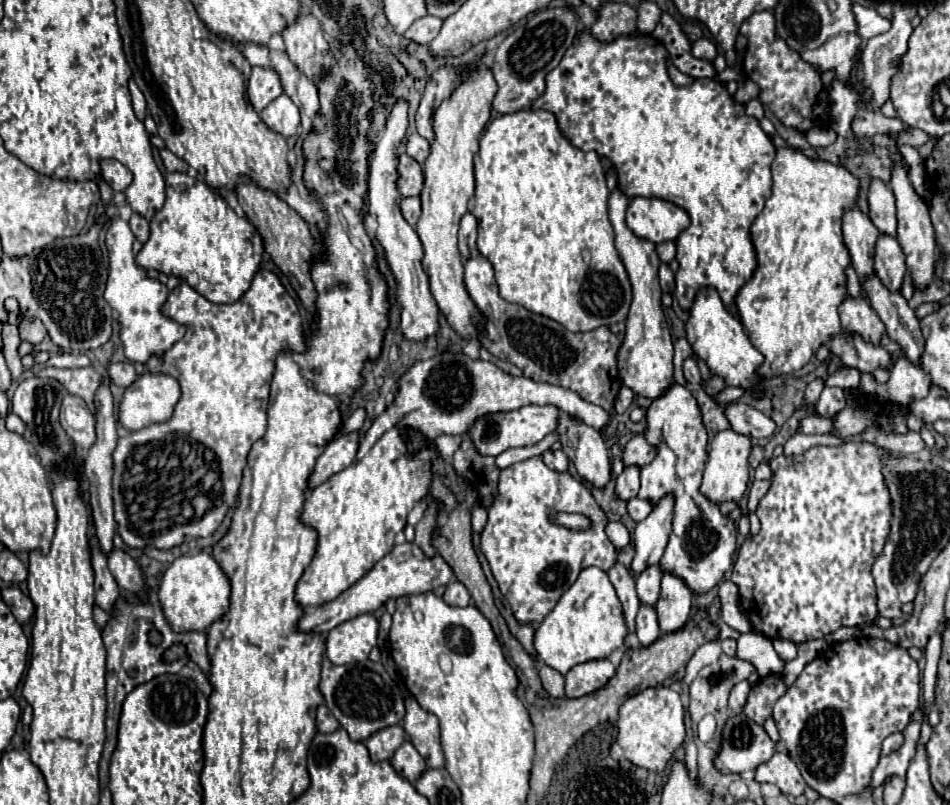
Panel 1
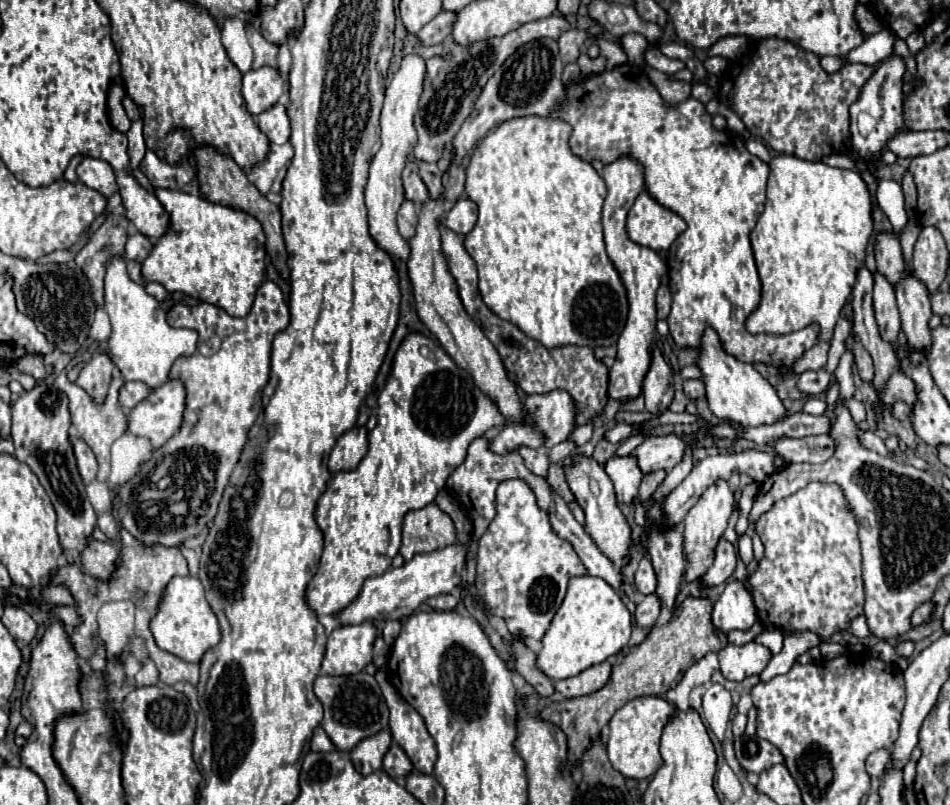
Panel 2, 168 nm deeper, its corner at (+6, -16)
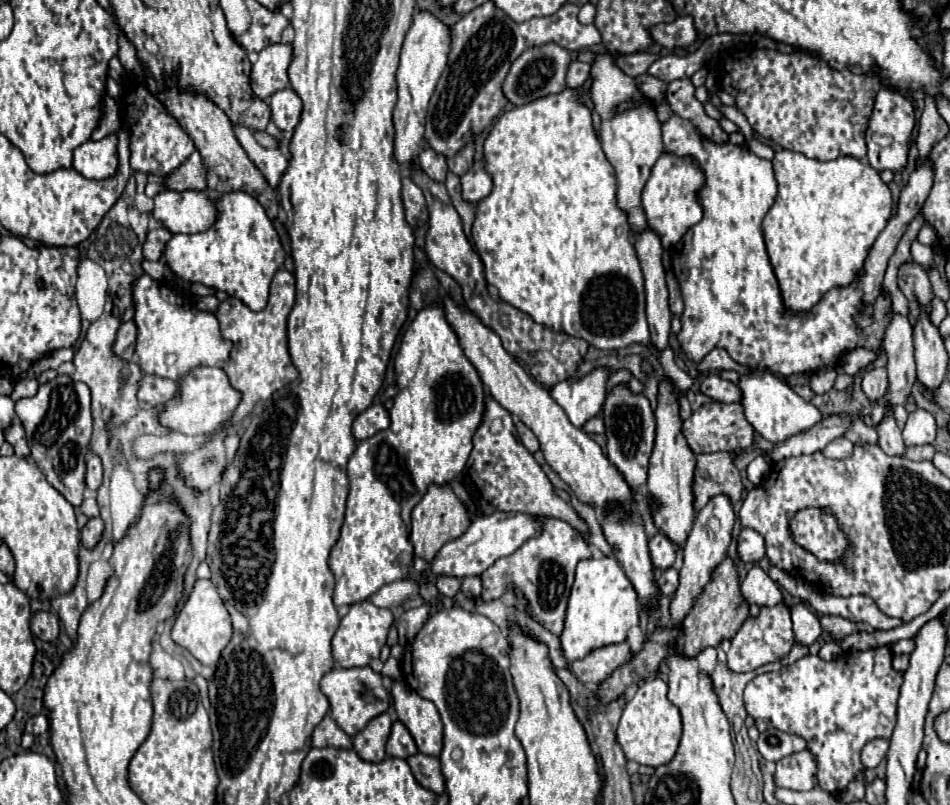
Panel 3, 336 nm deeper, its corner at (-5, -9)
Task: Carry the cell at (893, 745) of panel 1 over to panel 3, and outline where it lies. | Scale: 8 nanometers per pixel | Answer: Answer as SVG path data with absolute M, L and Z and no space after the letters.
M872 739L872 741L868 741L862 747L862 753L860 753L862 765L866 769L868 767L876 767L886 757L886 751L888 751L888 741L886 739Z

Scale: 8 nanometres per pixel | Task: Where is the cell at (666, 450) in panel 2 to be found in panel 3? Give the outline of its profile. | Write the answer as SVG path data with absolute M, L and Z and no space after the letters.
M704 403L698 411L694 411L684 421L684 437L690 445L690 449L698 453L714 453L714 451L726 451L732 459L738 457L744 449L748 449L754 443L754 427L744 417L744 407L740 403Z

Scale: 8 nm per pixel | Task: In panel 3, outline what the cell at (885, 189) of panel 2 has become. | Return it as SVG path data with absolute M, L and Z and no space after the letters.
M914 241L912 247L910 247L910 251L912 251L912 259L914 259L918 265L922 265L926 273L930 271L930 267L934 267L934 253L932 253L932 247L926 247L926 245Z

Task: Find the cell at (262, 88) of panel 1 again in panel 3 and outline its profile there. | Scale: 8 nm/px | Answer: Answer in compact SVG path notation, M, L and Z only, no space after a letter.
M274 43L258 53L258 61L252 65L252 91L260 99L268 99L272 93L288 87L288 65L292 61L292 45Z

